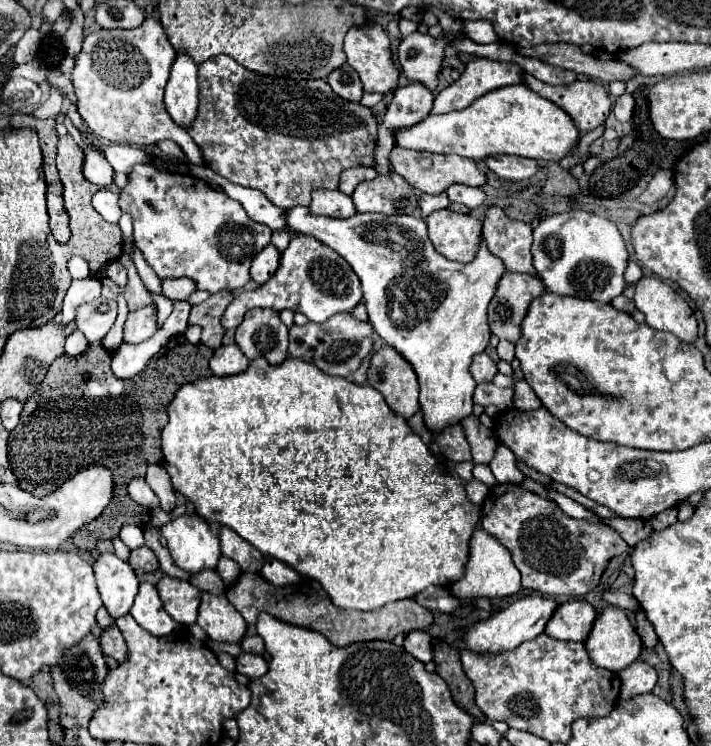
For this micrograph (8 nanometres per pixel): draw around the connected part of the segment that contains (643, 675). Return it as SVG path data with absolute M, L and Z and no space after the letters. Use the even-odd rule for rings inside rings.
M643 660L633 662L629 668L625 668L621 674L621 700L629 700L633 696L647 694L657 684L657 672L653 666L649 666Z

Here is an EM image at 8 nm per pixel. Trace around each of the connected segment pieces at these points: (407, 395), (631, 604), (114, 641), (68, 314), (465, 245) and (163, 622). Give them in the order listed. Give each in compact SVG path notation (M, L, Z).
M383 346L379 352L373 354L371 358L371 364L369 364L369 370L367 370L367 378L369 378L369 384L379 390L387 404L401 416L405 418L411 418L417 410L419 410L419 382L417 382L417 374L413 370L413 366L391 346Z
M607 592L607 602L625 610L633 610L633 612L639 608L639 602L633 596L623 594L623 592Z
M113 624L107 630L101 630L99 636L99 644L103 648L103 652L113 660L113 662L121 662L125 660L125 640L119 632L119 628Z
M89 276L89 278L83 278L83 280L73 280L69 290L67 290L67 296L63 300L61 322L63 324L71 322L75 318L77 306L91 302L91 300L97 300L99 294L101 294L101 280L97 280L95 276Z
M437 210L431 212L425 222L429 240L439 254L459 262L469 262L475 256L481 240L481 222L475 216Z
M149 582L139 586L139 594L135 596L135 604L129 614L153 636L167 636L177 628L177 622L165 612L155 586Z

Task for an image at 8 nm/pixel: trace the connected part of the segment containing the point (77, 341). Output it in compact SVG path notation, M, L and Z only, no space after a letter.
M75 330L75 332L67 338L65 352L67 352L69 356L79 356L79 354L83 354L83 352L87 350L87 346L89 346L89 342L85 340L85 336L83 336L79 330Z

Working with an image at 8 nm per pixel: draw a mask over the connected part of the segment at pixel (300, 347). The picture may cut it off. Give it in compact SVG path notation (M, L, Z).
M351 314L333 316L333 320L327 320L325 324L309 322L305 326L291 326L289 328L289 356L311 362L325 374L347 378L359 368L361 360L367 358L367 354L371 352L373 348L373 340L369 338L371 332L373 332L373 326L369 322L359 322Z

